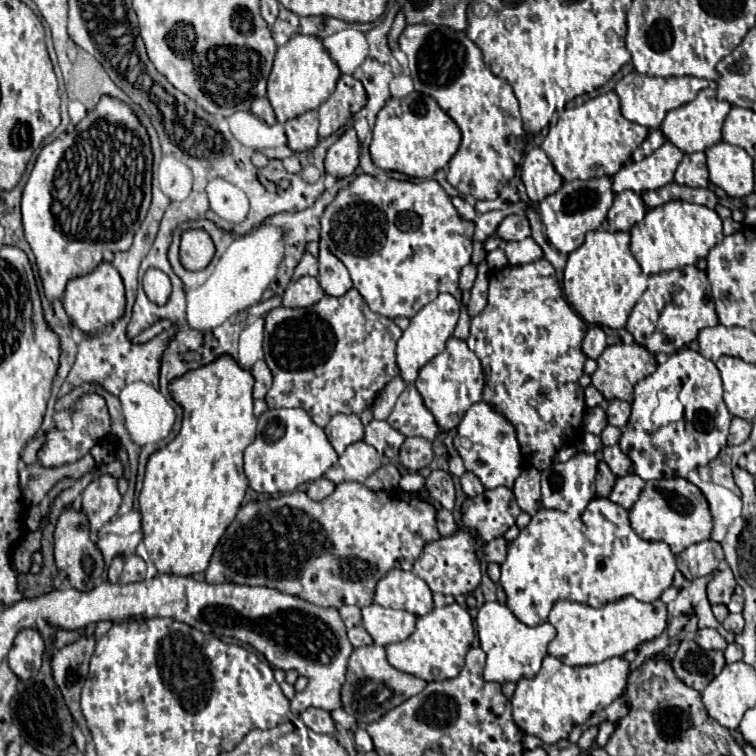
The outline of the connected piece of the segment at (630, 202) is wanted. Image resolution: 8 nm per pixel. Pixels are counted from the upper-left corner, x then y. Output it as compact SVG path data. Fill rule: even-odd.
M618 192L602 228L608 232L628 232L634 224L638 224L644 218L646 210L648 208L638 192Z

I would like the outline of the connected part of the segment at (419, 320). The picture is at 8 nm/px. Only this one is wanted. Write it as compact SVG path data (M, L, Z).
M444 292L444 294L438 294L420 312L416 312L416 316L410 318L410 326L404 330L404 334L396 346L396 364L400 368L400 376L404 382L414 382L418 378L420 368L428 360L432 360L434 356L444 352L446 340L452 336L452 332L456 328L458 314L460 314L460 304L454 300L452 294Z

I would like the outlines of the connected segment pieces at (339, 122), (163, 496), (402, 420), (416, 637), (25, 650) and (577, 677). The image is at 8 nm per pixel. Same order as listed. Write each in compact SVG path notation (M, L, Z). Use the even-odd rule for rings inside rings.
M342 74L334 94L318 108L320 114L320 128L318 136L326 138L342 128L352 114L356 114L366 104L366 90L360 80L354 76Z
M222 354L210 364L196 370L188 370L184 376L170 380L168 392L176 404L182 406L182 428L178 436L156 450L146 464L146 476L140 490L140 514L144 544L150 560L158 568L158 574L188 576L192 572L204 572L210 564L210 556L234 520L242 498L248 488L248 480L242 470L244 448L256 436L256 416L252 414L252 386L254 376L244 370L230 354Z
M414 384L406 386L386 422L404 436L420 436L430 442L434 442L440 430Z
M454 602L450 606L434 608L428 614L418 616L414 634L402 642L386 646L386 654L388 654L388 662L396 670L418 676L426 682L434 682L434 680L448 680L458 676L458 672L464 666L464 656L472 646L472 642L474 642L472 618L466 608Z
M26 628L20 630L12 650L8 652L8 664L12 672L26 680L26 676L34 676L42 664L42 654L44 654L44 640L38 630Z
M546 656L536 678L522 678L516 684L516 692L512 696L514 722L522 732L540 738L546 744L556 744L558 740L568 738L574 726L584 724L594 712L604 710L620 698L626 692L628 676L630 662L622 656L608 658L592 666L566 666L562 660Z

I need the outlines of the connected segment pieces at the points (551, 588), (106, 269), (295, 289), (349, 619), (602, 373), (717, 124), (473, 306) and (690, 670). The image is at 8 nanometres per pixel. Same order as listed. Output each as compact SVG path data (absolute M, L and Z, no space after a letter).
M596 498L588 504L586 512L578 520L570 520L564 512L558 510L540 508L530 524L520 530L520 536L508 546L508 558L500 568L500 584L508 598L506 606L522 624L538 626L546 622L550 608L558 600L582 602L598 608L606 602L614 602L632 594L640 602L654 602L666 588L670 588L676 572L676 558L668 544L642 540L630 528L628 512L622 506L610 502L608 498Z
M106 260L100 262L90 274L72 278L64 290L64 308L70 316L70 322L80 330L84 330L86 334L100 332L108 324L118 320L118 316L122 316L124 312L124 304L126 300L124 300L122 278L118 270L112 266L112 262L106 262Z
M302 276L286 288L286 292L282 296L282 306L286 306L286 308L308 308L308 306L316 304L324 294L326 292L322 290L322 286L318 284L316 278Z
M342 606L340 616L342 616L346 628L354 628L362 622L362 610L358 606Z
M614 344L614 346L608 346L600 354L598 370L592 374L592 384L604 394L606 400L618 398L618 400L632 402L634 386L642 378L650 376L654 370L656 370L656 358L644 346L640 346L640 344Z
M708 86L702 92L698 92L698 96L692 102L670 110L660 124L660 132L666 136L666 140L676 144L682 152L688 152L688 154L702 152L722 140L722 124L730 112L730 108L732 106L728 102L722 102L716 98L714 86Z
M486 258L476 268L478 268L478 276L476 276L476 282L470 290L470 300L468 300L468 314L470 316L476 316L478 312L482 312L482 308L486 306L486 296L488 296L488 264L486 264Z
M682 640L672 666L684 684L702 692L722 672L726 660L722 650L704 650L694 640Z

